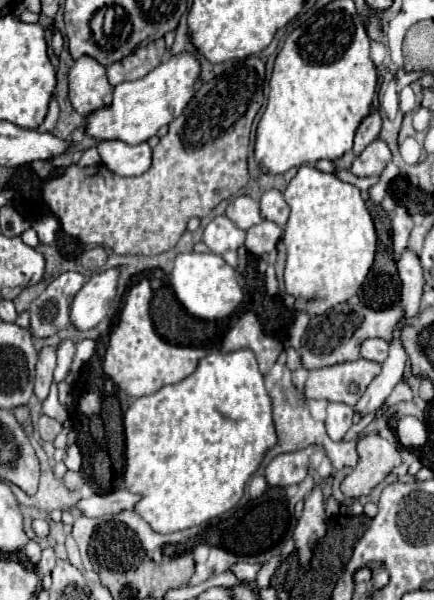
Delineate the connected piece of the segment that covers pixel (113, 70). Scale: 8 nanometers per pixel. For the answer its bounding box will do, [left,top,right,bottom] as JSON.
[108,39,166,85]

